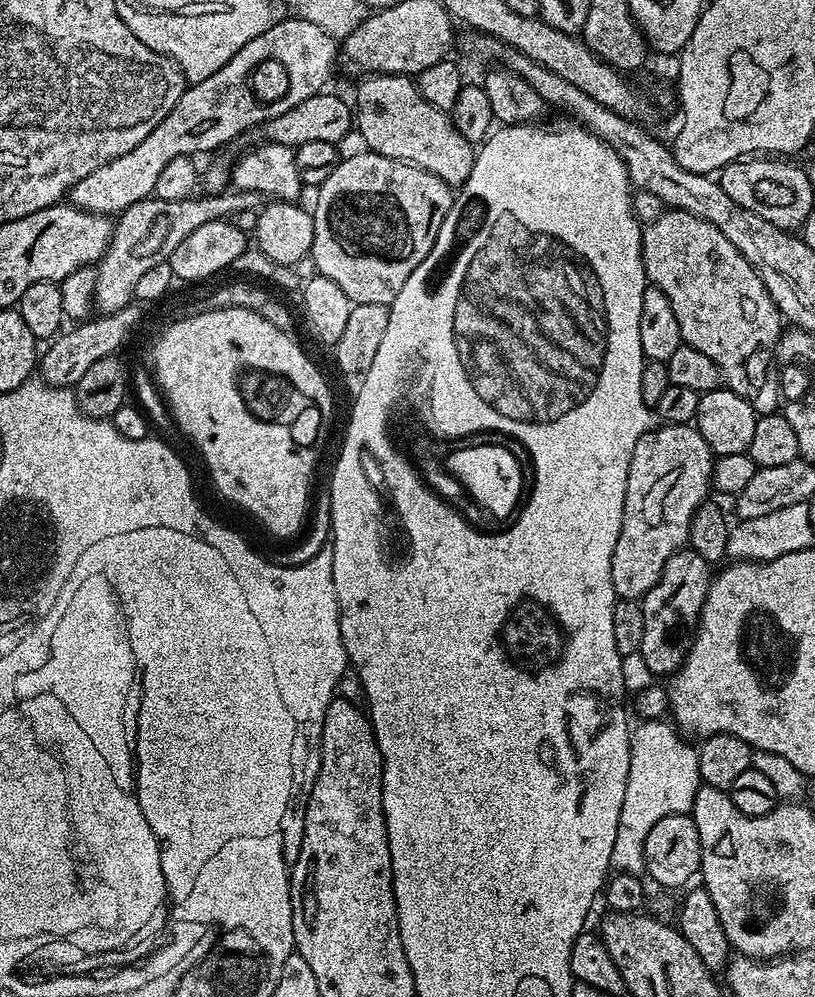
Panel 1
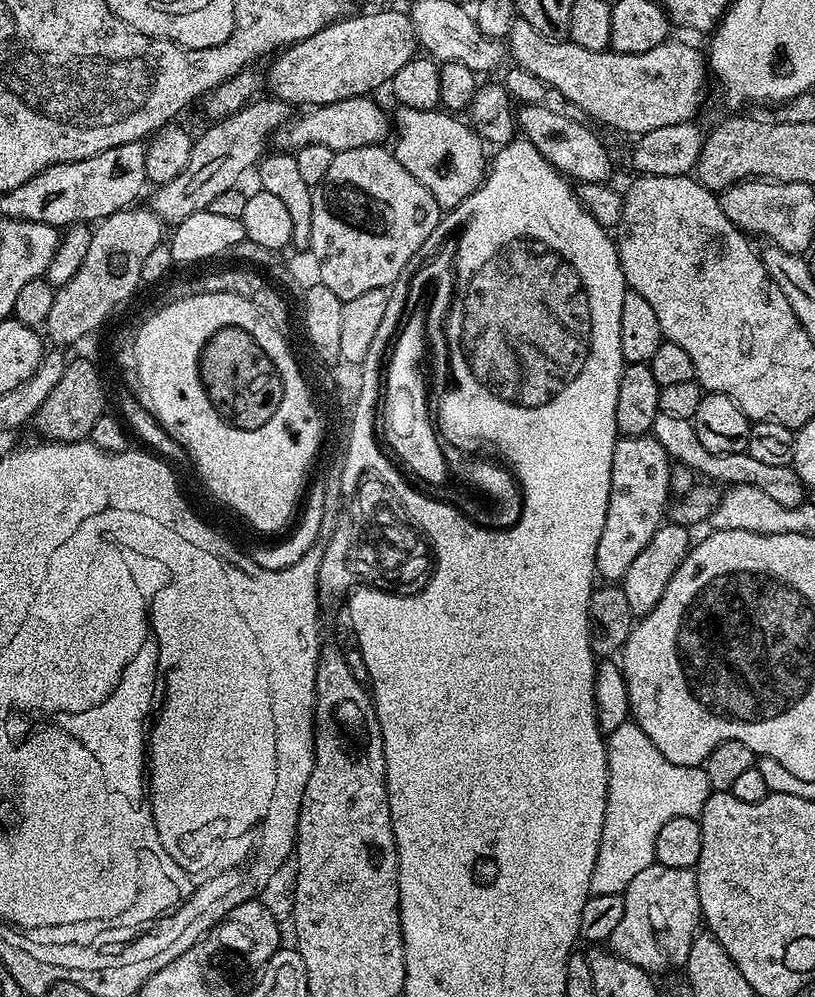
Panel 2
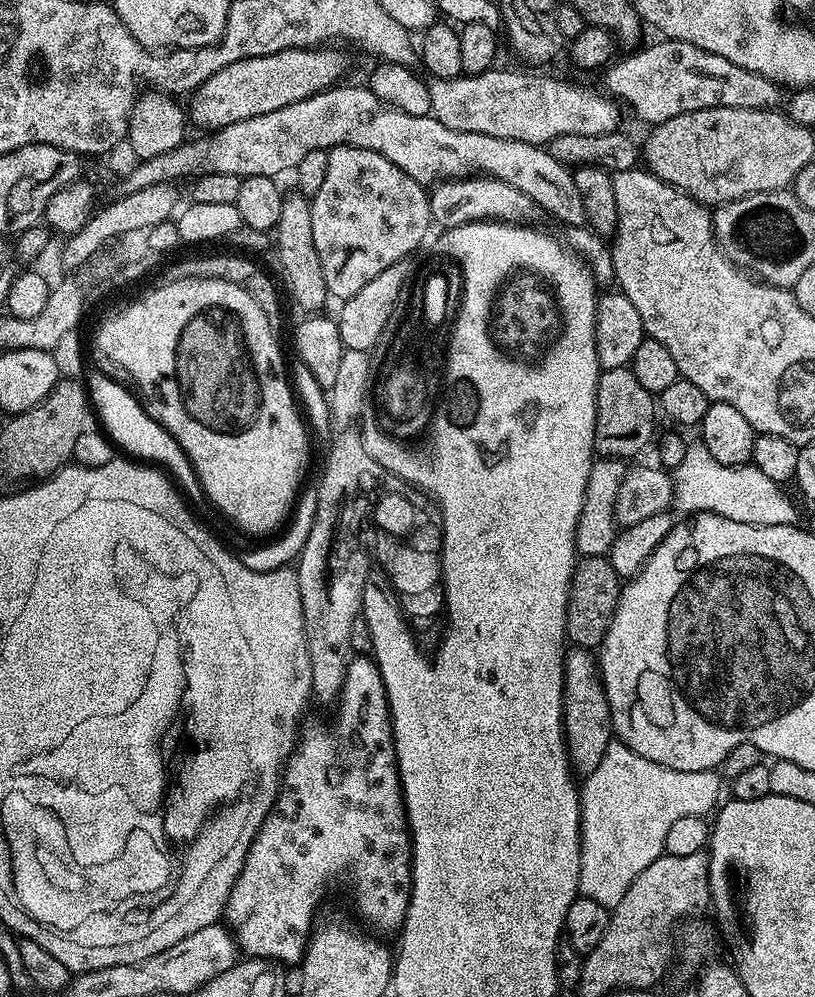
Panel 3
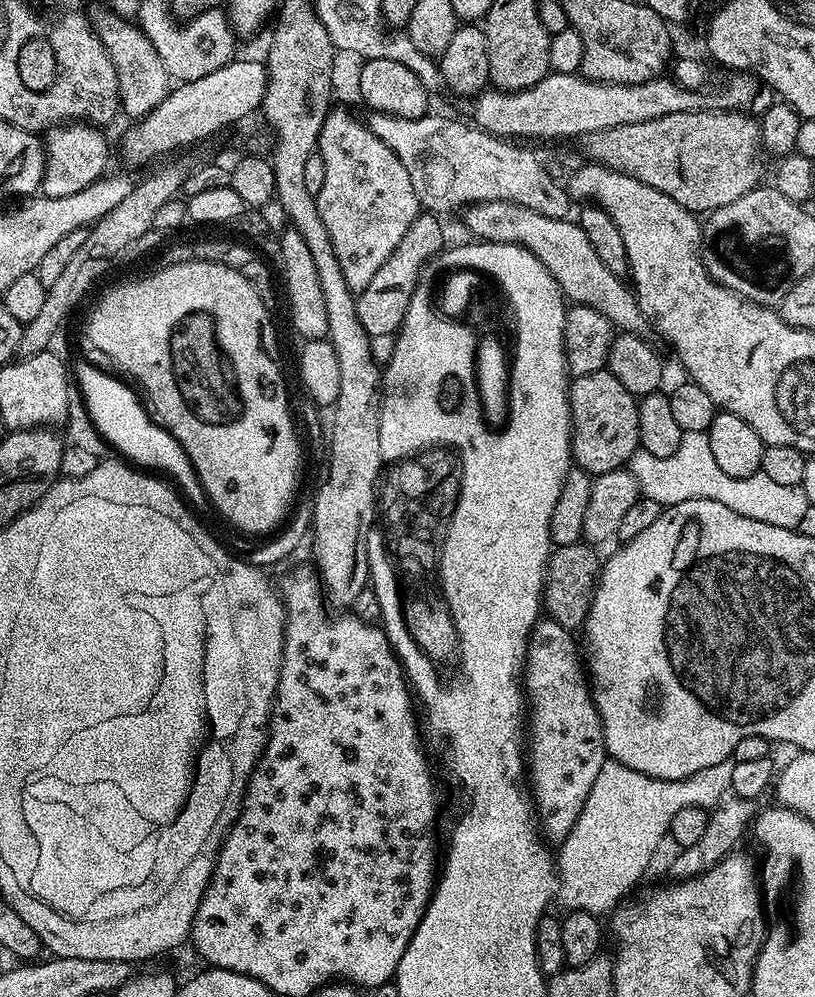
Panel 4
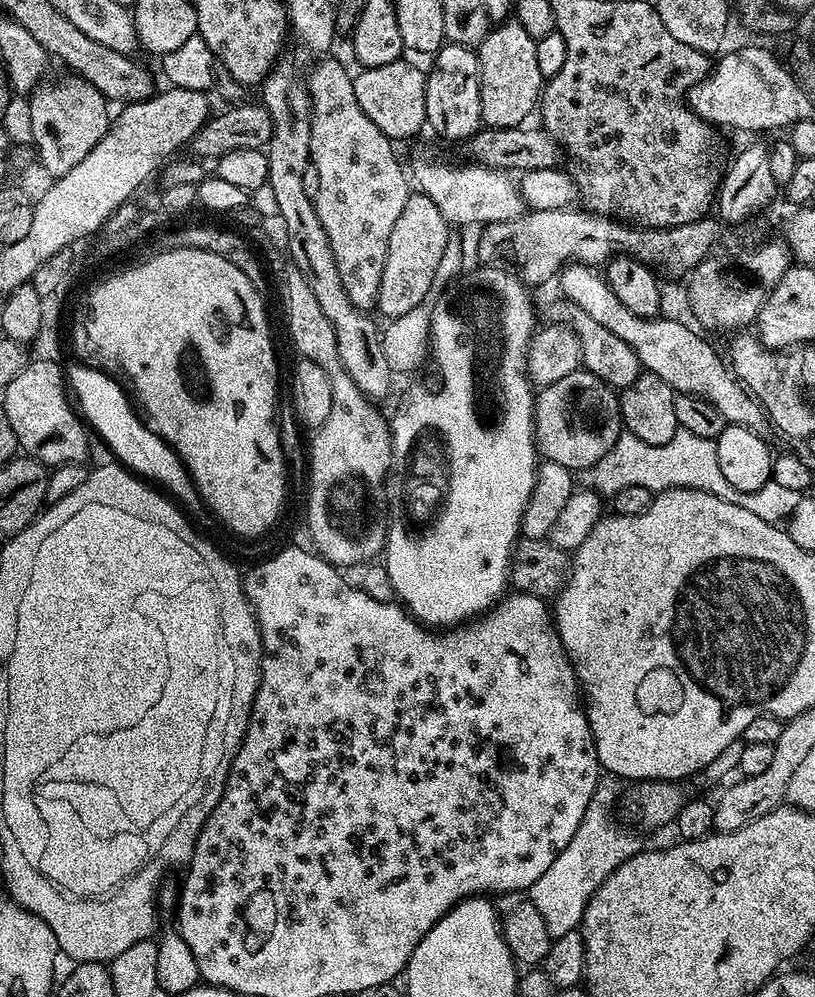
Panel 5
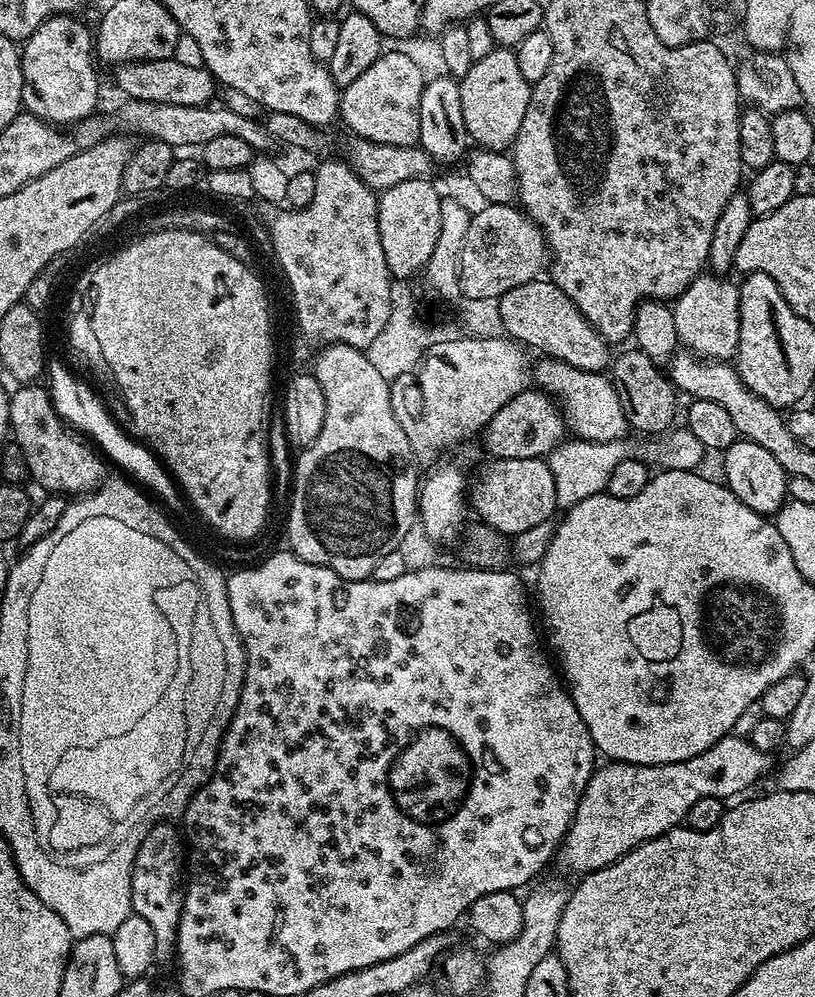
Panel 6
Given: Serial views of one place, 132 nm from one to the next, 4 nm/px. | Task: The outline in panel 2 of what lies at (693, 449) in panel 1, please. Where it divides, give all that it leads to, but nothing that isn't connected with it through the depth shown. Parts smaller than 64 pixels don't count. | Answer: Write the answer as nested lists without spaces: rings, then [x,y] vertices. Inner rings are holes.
[[[651,434],[642,436],[620,436],[614,446],[614,462],[610,466],[610,502],[606,506],[606,526],[602,526],[602,538],[596,547],[596,574],[604,582],[623,581],[626,570],[630,570],[634,558],[646,550],[646,542],[665,523],[666,509],[672,492],[673,461]]]

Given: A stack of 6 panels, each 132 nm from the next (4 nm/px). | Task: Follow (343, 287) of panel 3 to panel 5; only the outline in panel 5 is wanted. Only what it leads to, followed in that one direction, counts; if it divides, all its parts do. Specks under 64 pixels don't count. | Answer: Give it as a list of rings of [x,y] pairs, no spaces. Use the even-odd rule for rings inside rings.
[[[321,59],[306,76],[308,93],[312,99],[310,164],[318,170],[318,194],[314,203],[318,222],[322,222],[322,230],[326,232],[330,250],[334,254],[338,278],[342,280],[350,302],[361,310],[372,310],[376,308],[378,286],[382,282],[382,266],[386,262],[390,230],[394,230],[394,222],[398,222],[398,214],[402,214],[402,206],[408,201],[410,180],[405,165],[404,168],[400,165],[392,149],[395,148],[393,141],[382,134],[382,130],[378,130],[378,126],[366,118],[362,106],[358,106],[358,98],[354,98],[353,73],[348,73],[338,61],[328,59]]]

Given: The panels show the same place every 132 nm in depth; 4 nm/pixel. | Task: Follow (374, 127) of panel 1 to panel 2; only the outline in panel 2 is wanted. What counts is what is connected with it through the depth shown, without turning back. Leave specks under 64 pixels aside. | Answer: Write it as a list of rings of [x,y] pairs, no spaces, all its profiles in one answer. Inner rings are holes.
[[[397,107],[394,112],[394,140],[396,136],[396,148],[394,147],[394,155],[398,158],[398,162],[402,162],[402,166],[406,166],[406,170],[410,170],[410,174],[414,174],[418,178],[418,182],[422,182],[422,186],[426,186],[426,190],[430,190],[430,194],[434,194],[434,202],[438,202],[438,206],[442,210],[451,210],[457,208],[461,202],[470,194],[474,194],[474,190],[480,188],[480,184],[484,181],[486,175],[486,156],[484,160],[485,141],[477,134],[471,123],[460,121],[459,115],[453,114],[447,110],[414,110],[413,108]]]

